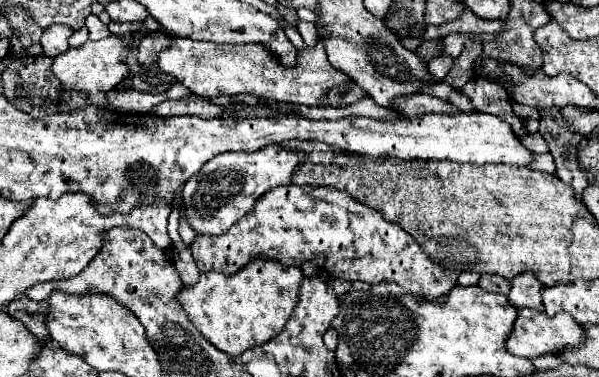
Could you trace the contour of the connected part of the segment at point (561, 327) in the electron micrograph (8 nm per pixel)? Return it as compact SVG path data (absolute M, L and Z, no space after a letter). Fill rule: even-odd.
M517 309L517 319L513 323L511 335L505 341L505 347L511 355L537 359L541 355L557 355L561 347L565 349L569 345L581 345L581 341L583 341L581 325L577 325L573 317L569 317L569 313L557 313L555 317L549 317L533 309Z

